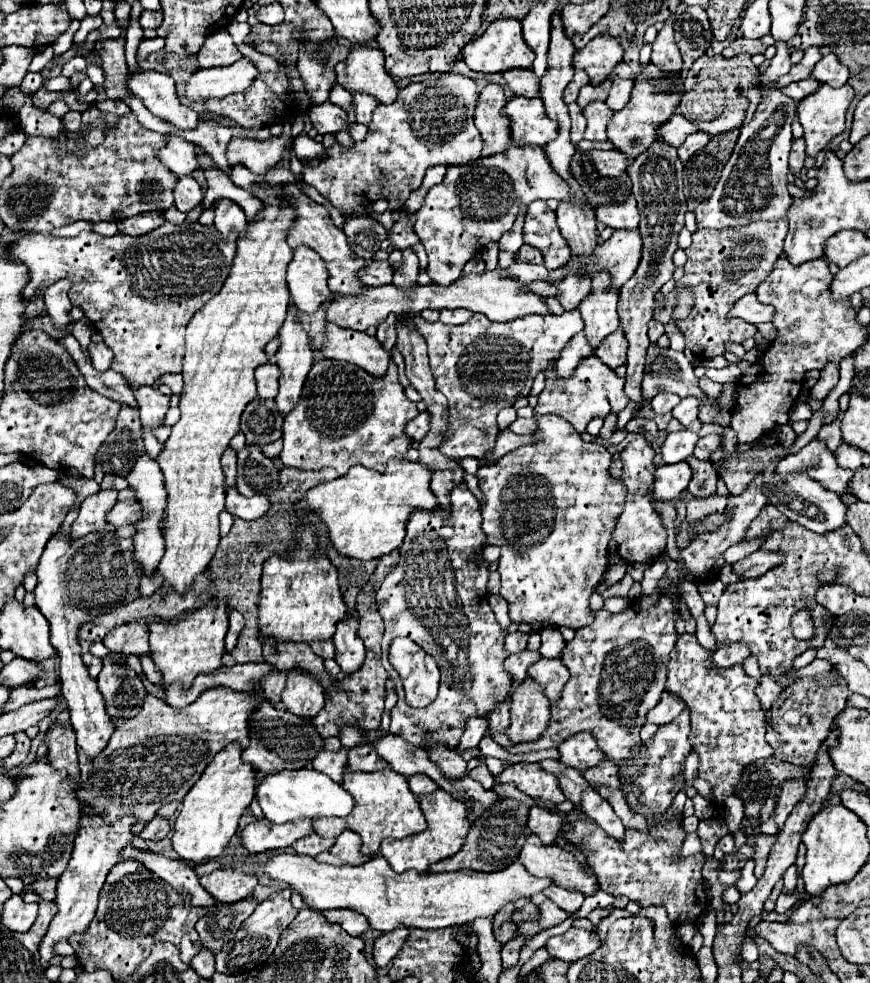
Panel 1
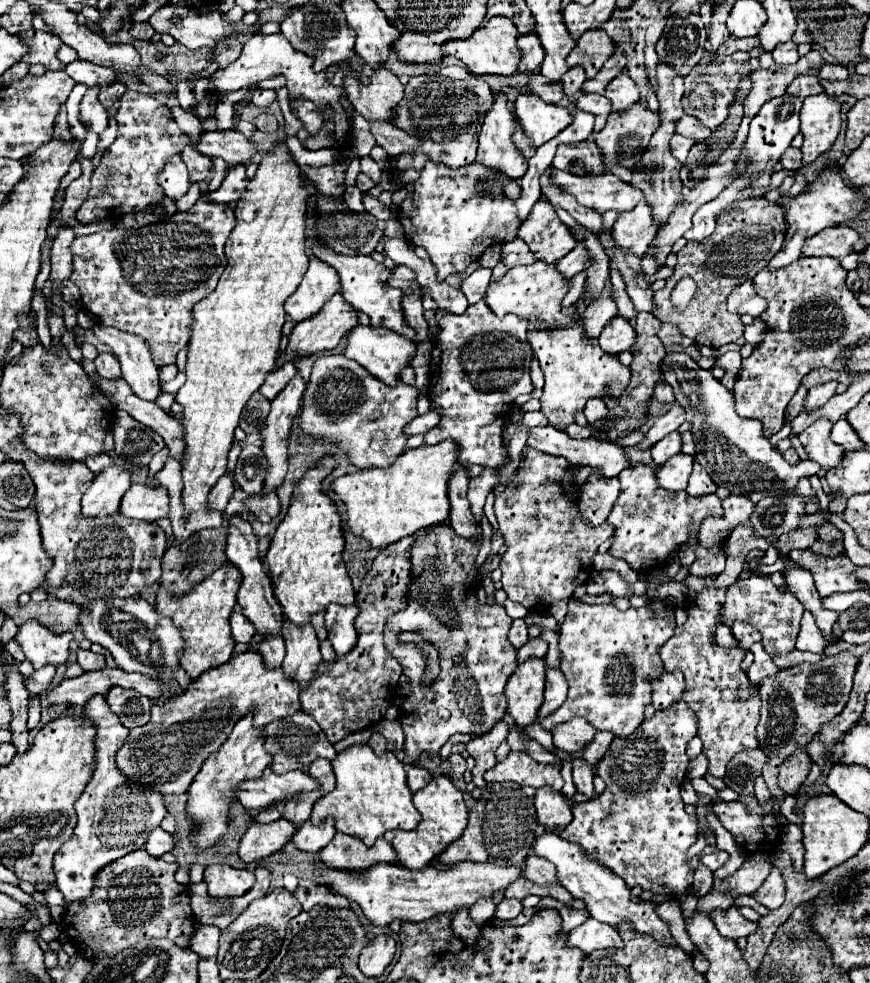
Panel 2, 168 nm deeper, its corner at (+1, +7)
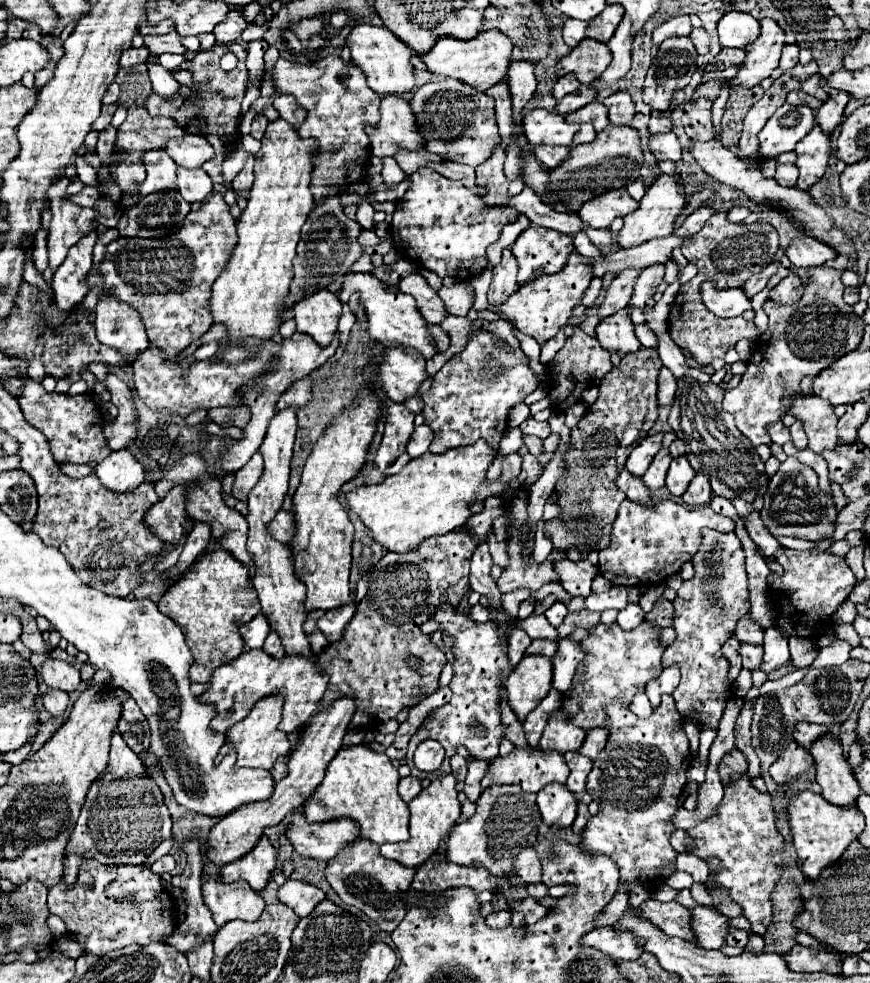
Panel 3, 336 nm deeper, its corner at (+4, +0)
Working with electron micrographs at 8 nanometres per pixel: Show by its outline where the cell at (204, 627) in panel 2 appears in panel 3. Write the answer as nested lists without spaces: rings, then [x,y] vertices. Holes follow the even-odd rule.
[[[216,546],[218,550],[212,552],[204,552],[198,562],[184,574],[180,576],[174,586],[160,598],[158,608],[170,616],[182,630],[186,636],[186,644],[190,648],[190,652],[194,654],[194,664],[190,668],[190,682],[208,682],[212,672],[228,662],[232,662],[234,658],[238,658],[244,650],[244,642],[238,634],[238,626],[246,624],[250,618],[254,618],[256,614],[260,614],[260,604],[258,604],[258,596],[254,592],[254,586],[248,578],[248,568],[242,566],[230,552],[222,550],[220,546]]]

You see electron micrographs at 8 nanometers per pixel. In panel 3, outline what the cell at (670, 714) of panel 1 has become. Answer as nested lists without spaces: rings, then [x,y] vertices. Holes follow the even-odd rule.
[[[678,666],[664,668],[658,678],[650,680],[650,682],[646,684],[646,696],[648,696],[650,704],[652,704],[652,708],[658,708],[660,696],[672,694],[674,688],[678,686],[678,682],[680,682],[680,670],[678,670]]]

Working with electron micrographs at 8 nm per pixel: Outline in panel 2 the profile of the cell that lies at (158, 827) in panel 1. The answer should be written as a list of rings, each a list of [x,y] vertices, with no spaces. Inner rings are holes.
[[[161,827],[155,829],[151,835],[149,835],[149,841],[145,845],[145,851],[151,855],[151,857],[163,857],[165,853],[169,853],[173,849],[173,835],[165,833]]]

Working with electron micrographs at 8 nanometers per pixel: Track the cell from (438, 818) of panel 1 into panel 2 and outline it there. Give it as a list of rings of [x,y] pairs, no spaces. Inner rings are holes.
[[[447,775],[433,777],[427,787],[419,789],[413,795],[413,805],[421,813],[421,823],[419,823],[421,827],[415,831],[387,831],[385,839],[395,847],[401,867],[423,869],[449,843],[453,843],[457,837],[461,837],[461,833],[467,825],[467,807],[463,801],[463,793],[453,785],[453,781]]]

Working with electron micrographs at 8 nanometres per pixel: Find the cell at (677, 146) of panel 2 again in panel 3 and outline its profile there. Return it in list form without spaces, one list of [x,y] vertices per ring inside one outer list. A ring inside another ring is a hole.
[[[674,132],[650,136],[650,152],[656,156],[656,160],[678,162],[682,158],[680,140],[678,140],[678,136]]]

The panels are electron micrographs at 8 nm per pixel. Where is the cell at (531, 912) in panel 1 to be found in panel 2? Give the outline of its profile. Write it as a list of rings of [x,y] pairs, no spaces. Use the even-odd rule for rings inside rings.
[[[503,899],[503,901],[497,905],[495,917],[497,917],[497,919],[515,919],[521,911],[523,911],[523,905],[521,905],[519,899]]]

